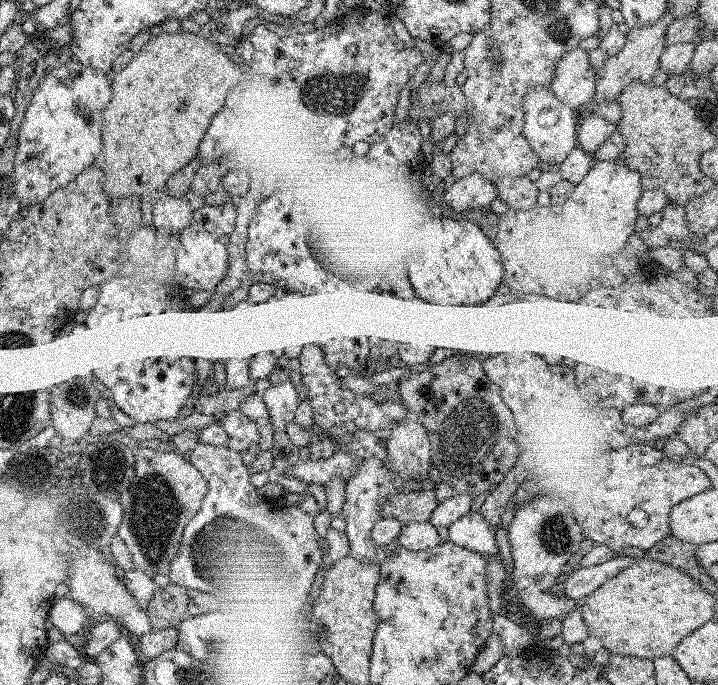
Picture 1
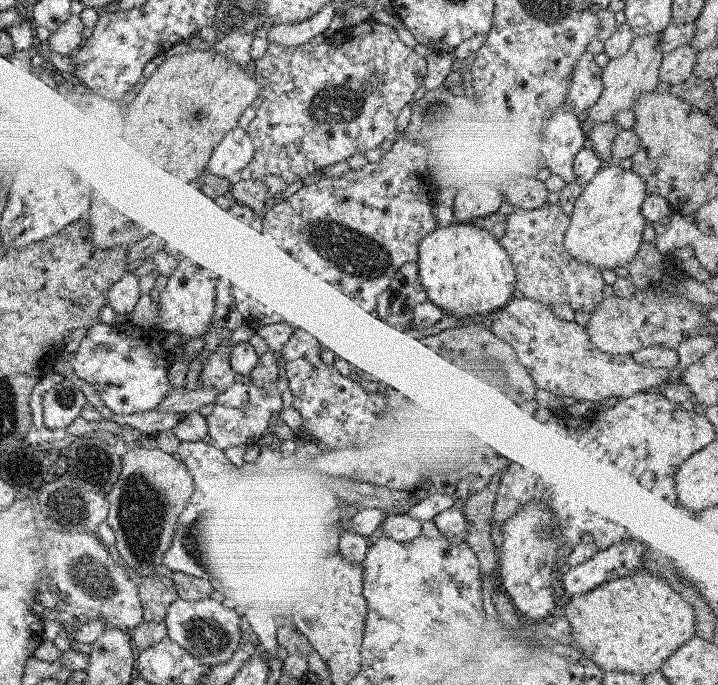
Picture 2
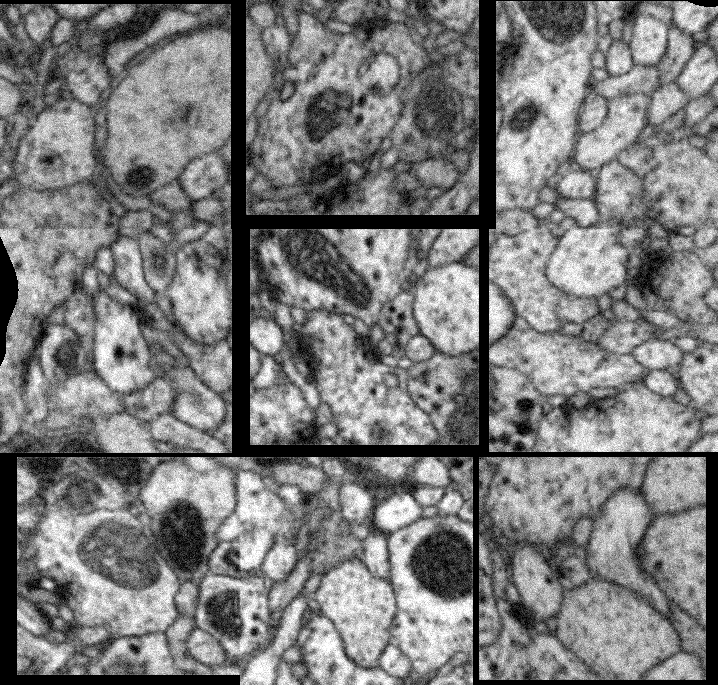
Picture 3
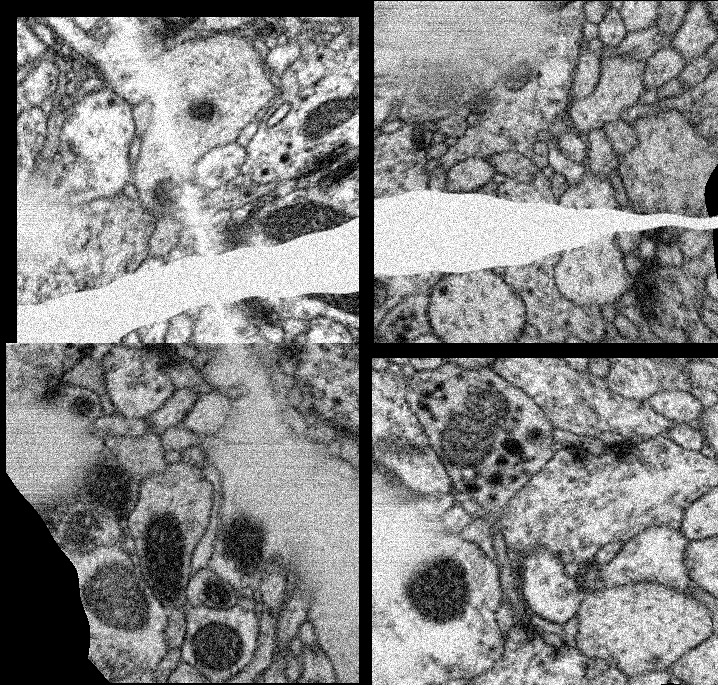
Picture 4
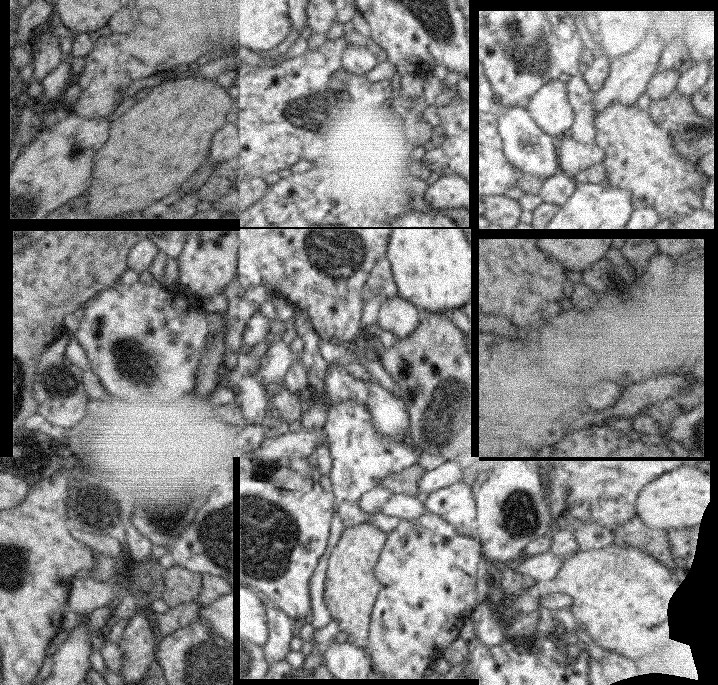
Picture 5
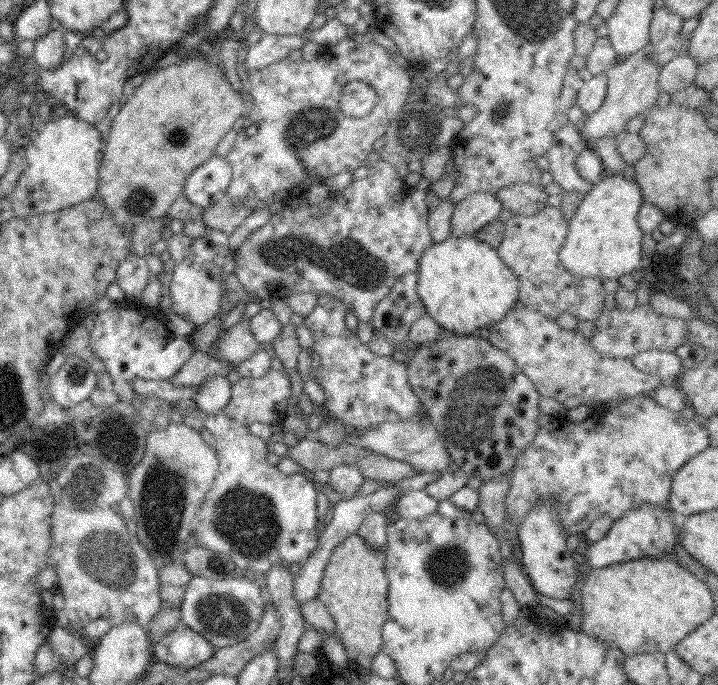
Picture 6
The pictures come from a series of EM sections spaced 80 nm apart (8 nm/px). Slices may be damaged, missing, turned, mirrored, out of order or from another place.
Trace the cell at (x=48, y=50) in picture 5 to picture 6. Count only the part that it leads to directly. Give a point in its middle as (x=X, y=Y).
(x=34, y=23)

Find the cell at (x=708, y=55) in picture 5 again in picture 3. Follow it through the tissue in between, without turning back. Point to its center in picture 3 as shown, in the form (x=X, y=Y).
(x=699, y=74)

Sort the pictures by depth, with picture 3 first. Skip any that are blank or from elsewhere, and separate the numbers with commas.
3, 4, 6, 2, 1, 5

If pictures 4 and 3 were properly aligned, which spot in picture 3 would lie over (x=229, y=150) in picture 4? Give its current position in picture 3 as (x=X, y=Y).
(x=214, y=159)

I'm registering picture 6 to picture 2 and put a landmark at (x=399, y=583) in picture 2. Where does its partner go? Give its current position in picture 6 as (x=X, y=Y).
(x=418, y=563)

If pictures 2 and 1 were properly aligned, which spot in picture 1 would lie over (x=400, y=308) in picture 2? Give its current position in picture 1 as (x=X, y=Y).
(x=388, y=346)

